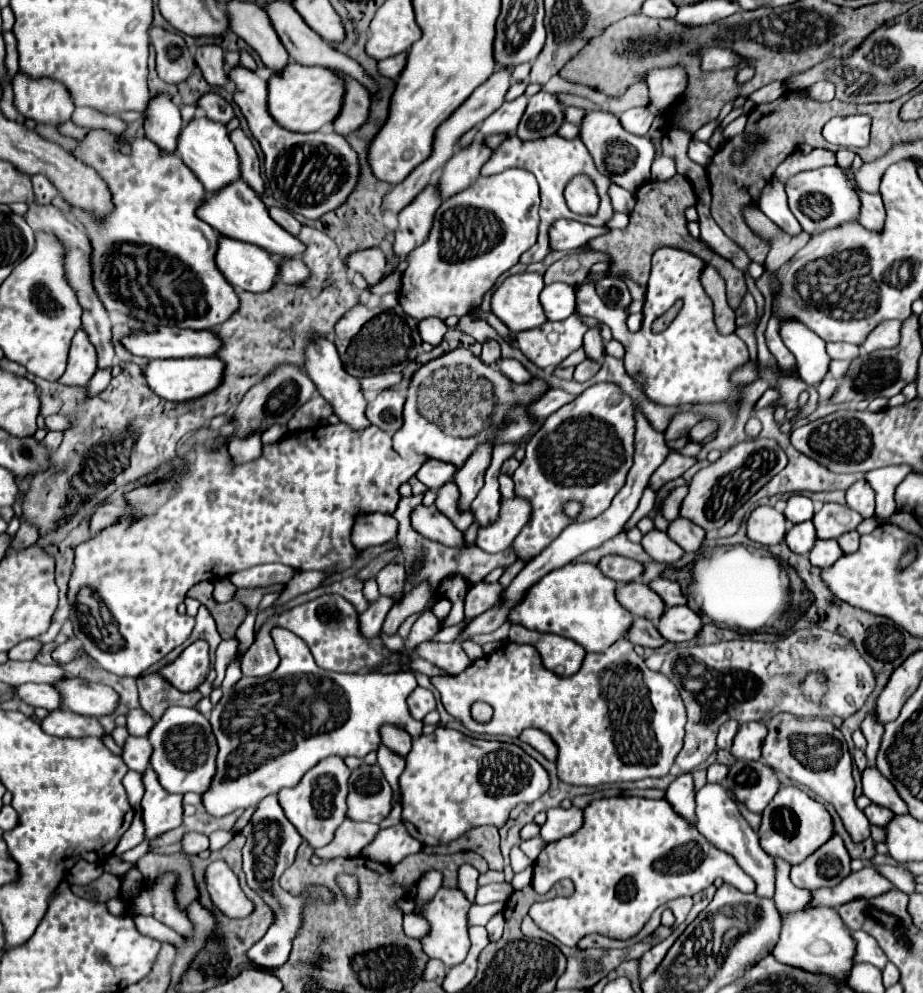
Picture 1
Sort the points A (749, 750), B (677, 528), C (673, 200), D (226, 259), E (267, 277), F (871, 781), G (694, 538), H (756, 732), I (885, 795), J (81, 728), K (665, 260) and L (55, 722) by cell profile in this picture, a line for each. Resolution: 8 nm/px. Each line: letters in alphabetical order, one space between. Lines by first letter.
A H
B G
C
D E
F I
J L
K

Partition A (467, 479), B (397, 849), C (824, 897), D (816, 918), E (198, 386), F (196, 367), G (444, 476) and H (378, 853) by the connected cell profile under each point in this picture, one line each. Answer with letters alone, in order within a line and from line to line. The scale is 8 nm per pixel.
A
B H
C
D
E F
G

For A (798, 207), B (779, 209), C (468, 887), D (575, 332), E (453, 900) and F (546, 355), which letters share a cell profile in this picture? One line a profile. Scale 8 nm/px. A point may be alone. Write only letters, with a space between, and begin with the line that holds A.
A
B
C
D F
E

